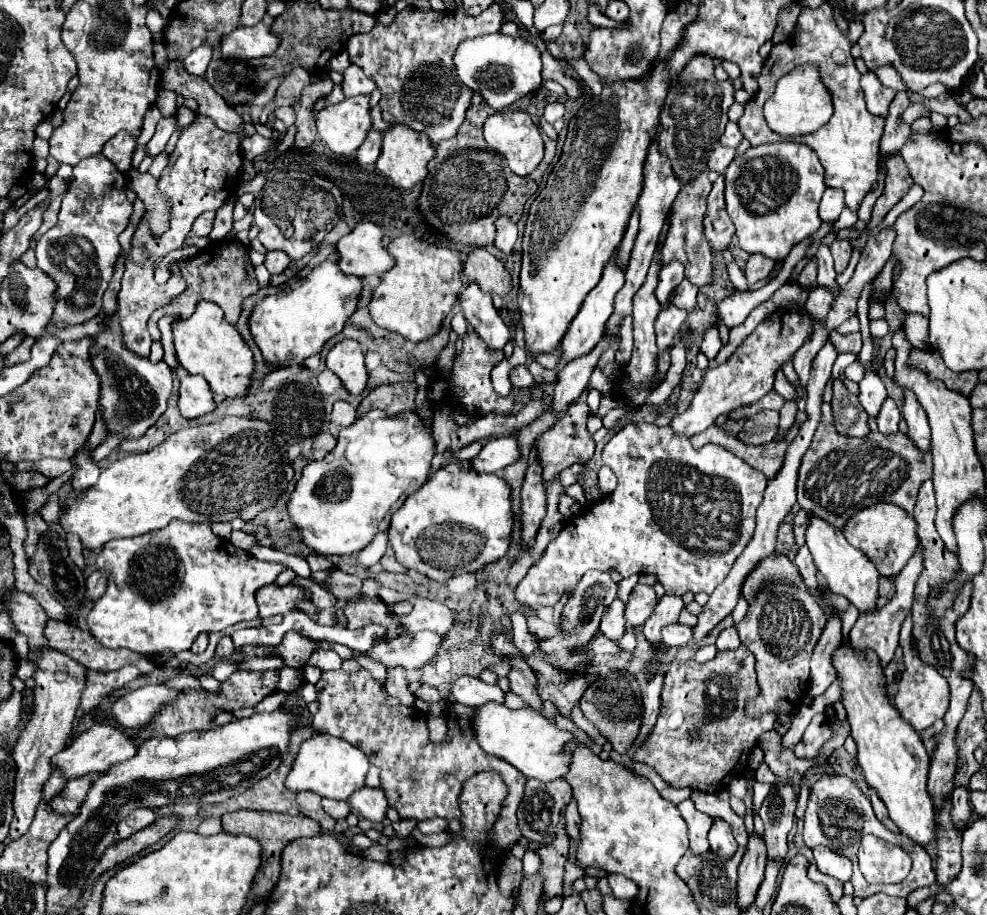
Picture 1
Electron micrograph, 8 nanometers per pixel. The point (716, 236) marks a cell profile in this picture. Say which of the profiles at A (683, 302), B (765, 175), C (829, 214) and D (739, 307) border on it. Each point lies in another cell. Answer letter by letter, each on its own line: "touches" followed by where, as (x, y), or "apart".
A: apart
B: touches (726, 210)
C: apart
D: apart

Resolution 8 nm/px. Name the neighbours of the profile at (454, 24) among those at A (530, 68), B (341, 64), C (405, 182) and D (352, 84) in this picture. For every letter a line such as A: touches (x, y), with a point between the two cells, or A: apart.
A: touches (455, 63)
B: touches (348, 54)
C: touches (416, 131)
D: touches (365, 73)

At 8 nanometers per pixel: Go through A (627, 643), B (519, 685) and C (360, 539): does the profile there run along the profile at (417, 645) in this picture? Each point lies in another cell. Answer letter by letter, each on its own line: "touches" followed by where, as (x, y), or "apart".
A: apart
B: apart
C: apart

